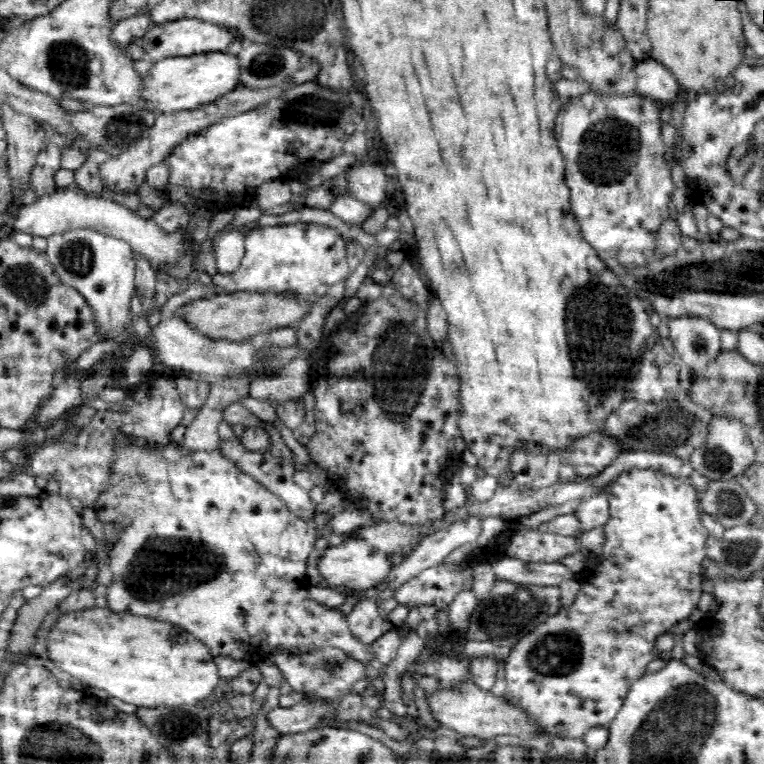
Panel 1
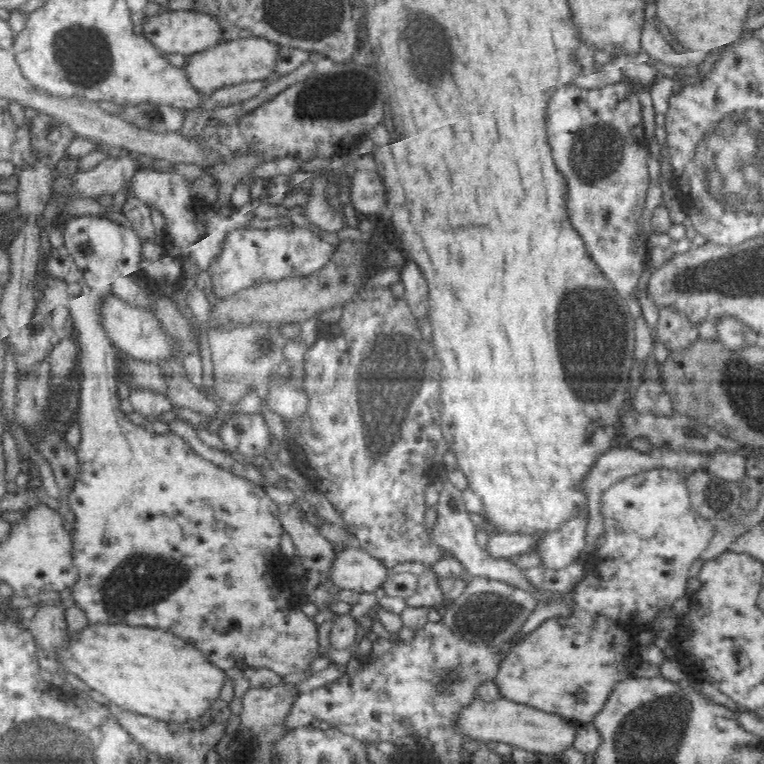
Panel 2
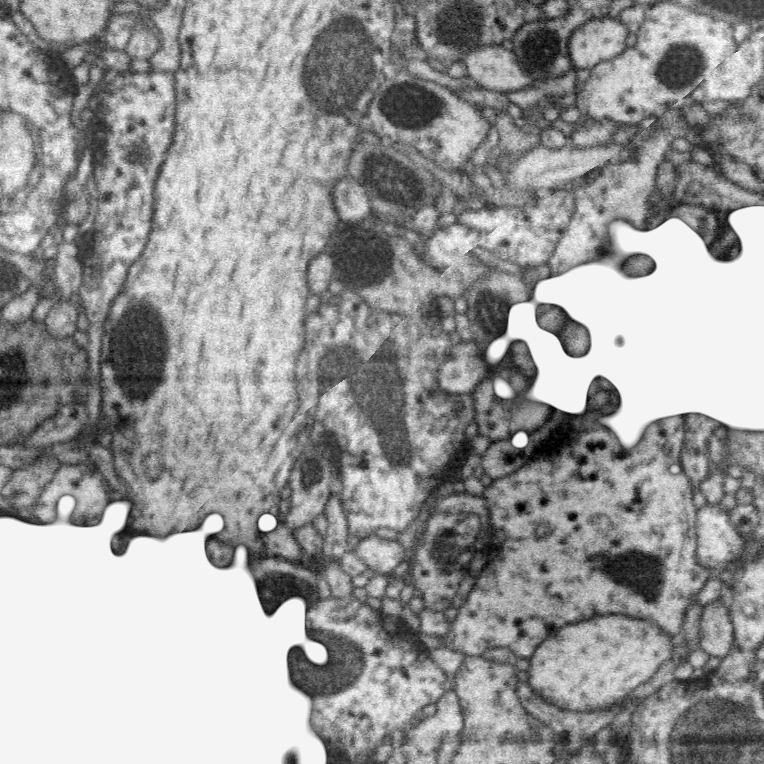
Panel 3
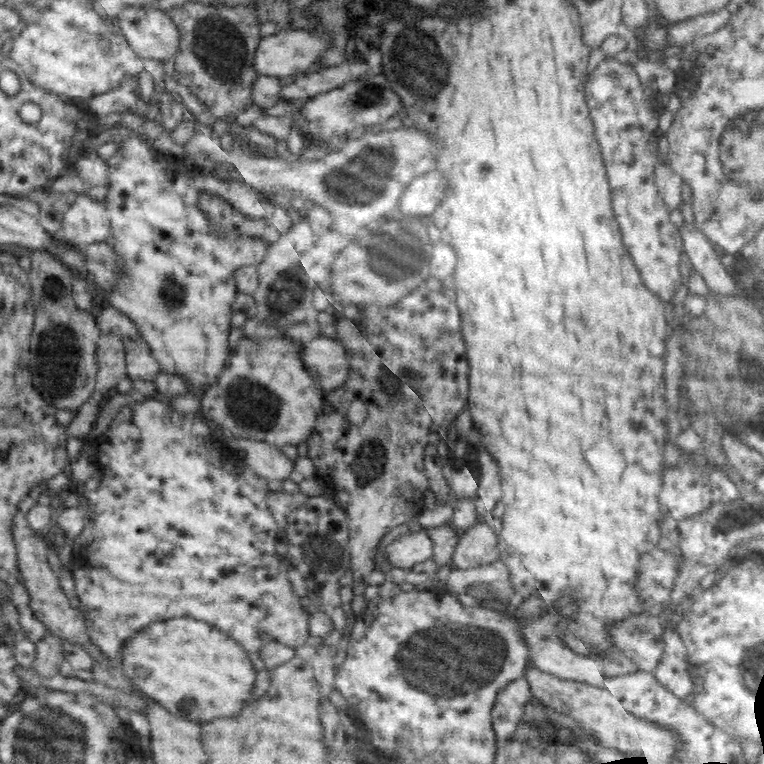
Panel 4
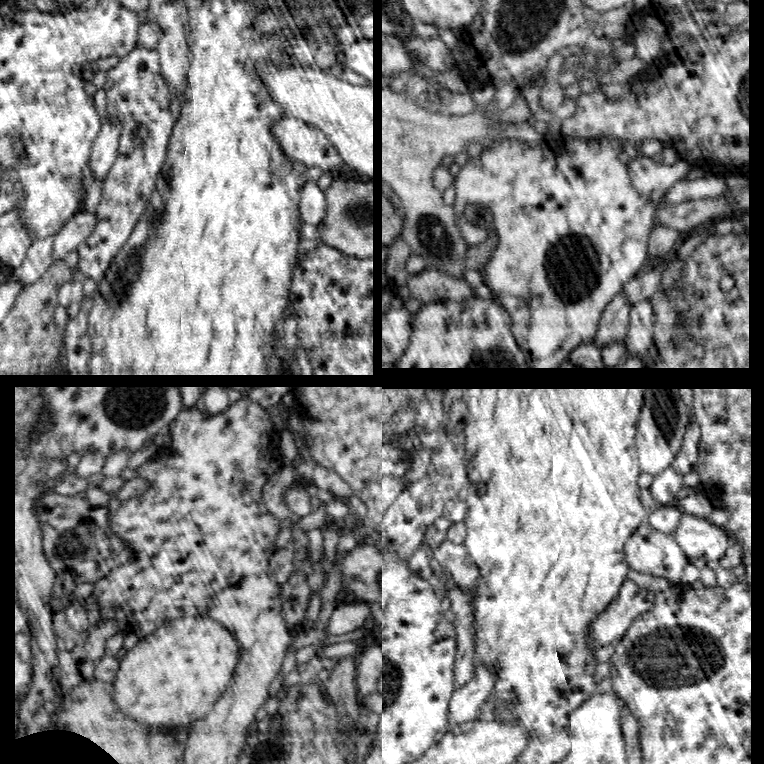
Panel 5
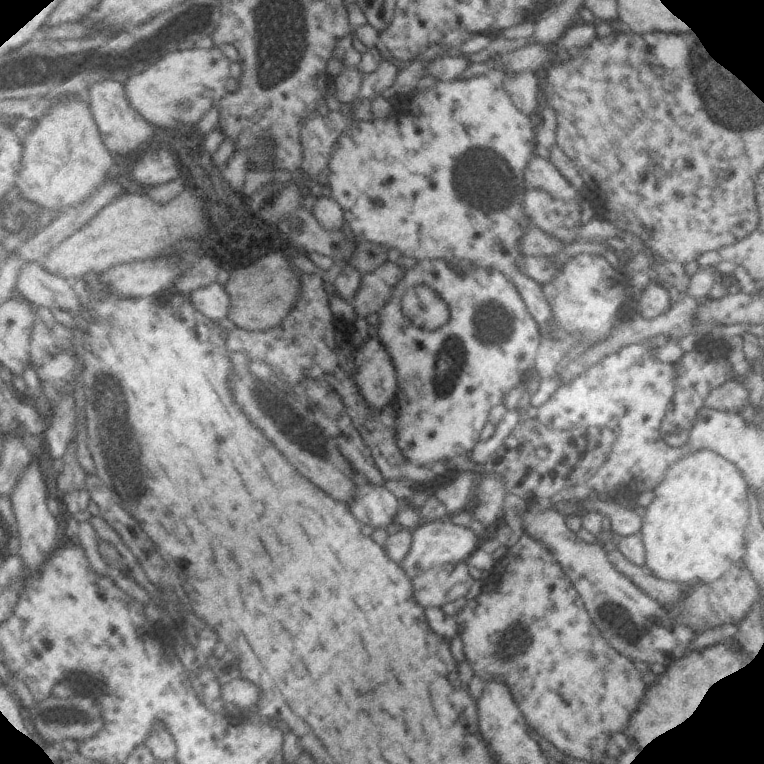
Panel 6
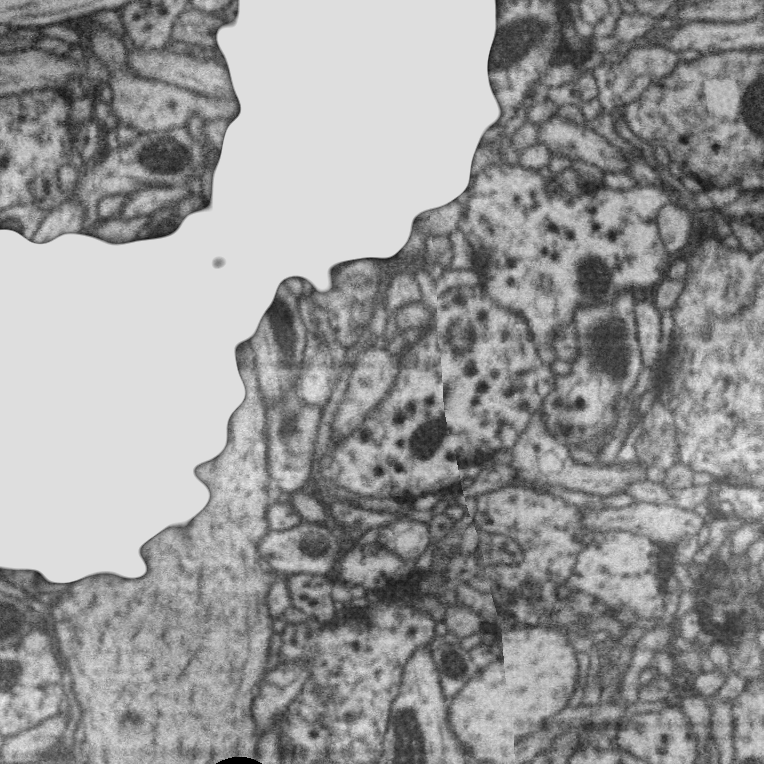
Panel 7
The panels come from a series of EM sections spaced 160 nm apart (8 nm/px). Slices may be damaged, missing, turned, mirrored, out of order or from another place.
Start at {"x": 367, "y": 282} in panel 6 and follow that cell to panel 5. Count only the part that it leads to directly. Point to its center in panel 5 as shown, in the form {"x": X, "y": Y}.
{"x": 431, "y": 286}

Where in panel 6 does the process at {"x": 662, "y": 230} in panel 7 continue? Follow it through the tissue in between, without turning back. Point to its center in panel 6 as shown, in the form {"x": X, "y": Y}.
{"x": 523, "y": 87}

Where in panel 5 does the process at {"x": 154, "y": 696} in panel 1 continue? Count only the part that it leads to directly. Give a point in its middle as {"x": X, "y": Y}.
{"x": 175, "y": 676}

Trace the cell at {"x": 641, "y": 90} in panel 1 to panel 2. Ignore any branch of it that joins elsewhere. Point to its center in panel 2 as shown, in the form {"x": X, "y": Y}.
{"x": 636, "y": 72}

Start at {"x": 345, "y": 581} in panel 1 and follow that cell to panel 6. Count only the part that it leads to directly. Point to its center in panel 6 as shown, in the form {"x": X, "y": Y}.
{"x": 439, "y": 542}

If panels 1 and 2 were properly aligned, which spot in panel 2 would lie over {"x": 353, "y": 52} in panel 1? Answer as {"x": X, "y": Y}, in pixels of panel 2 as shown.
{"x": 367, "y": 46}

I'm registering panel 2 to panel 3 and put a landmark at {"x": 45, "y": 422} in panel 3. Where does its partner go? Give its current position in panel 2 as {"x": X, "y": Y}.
{"x": 691, "y": 417}

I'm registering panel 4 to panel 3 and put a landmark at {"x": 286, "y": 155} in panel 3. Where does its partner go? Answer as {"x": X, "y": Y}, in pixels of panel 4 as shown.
{"x": 471, "y": 154}

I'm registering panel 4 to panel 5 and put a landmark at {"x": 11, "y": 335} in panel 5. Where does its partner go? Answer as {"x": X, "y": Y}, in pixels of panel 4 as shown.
{"x": 750, "y": 335}

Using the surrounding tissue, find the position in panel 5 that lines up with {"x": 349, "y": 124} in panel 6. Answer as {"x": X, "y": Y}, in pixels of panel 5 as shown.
{"x": 511, "y": 133}

